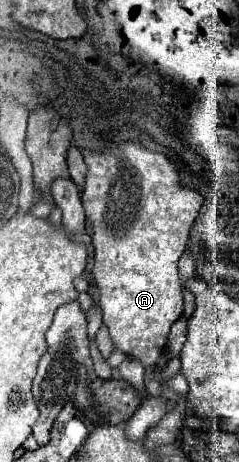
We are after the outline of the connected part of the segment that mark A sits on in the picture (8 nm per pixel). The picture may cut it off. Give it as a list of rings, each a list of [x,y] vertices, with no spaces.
[[[127,142],[111,152],[93,154],[85,152],[87,180],[83,190],[83,210],[93,226],[93,246],[95,246],[95,264],[93,276],[99,286],[99,302],[103,308],[103,322],[109,328],[113,350],[135,358],[143,368],[157,364],[165,350],[165,340],[169,328],[183,312],[181,280],[177,274],[177,260],[181,258],[189,228],[203,204],[203,196],[193,190],[179,186],[179,176],[175,166],[167,160],[165,154],[143,148],[139,142]]]

